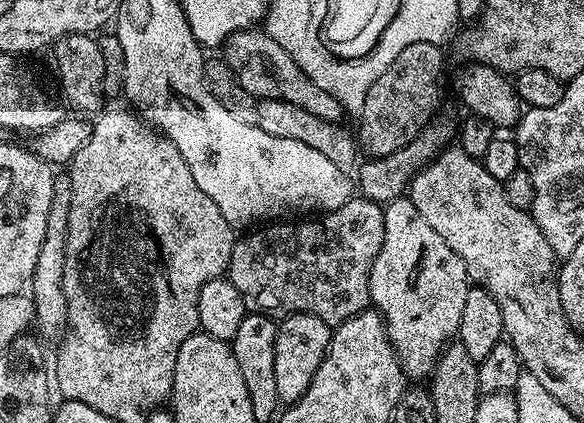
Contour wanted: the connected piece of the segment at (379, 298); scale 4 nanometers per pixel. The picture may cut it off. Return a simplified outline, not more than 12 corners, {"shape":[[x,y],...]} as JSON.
{"shape":[[410,198],[383,207],[370,306],[408,380],[459,334],[465,261]]}

